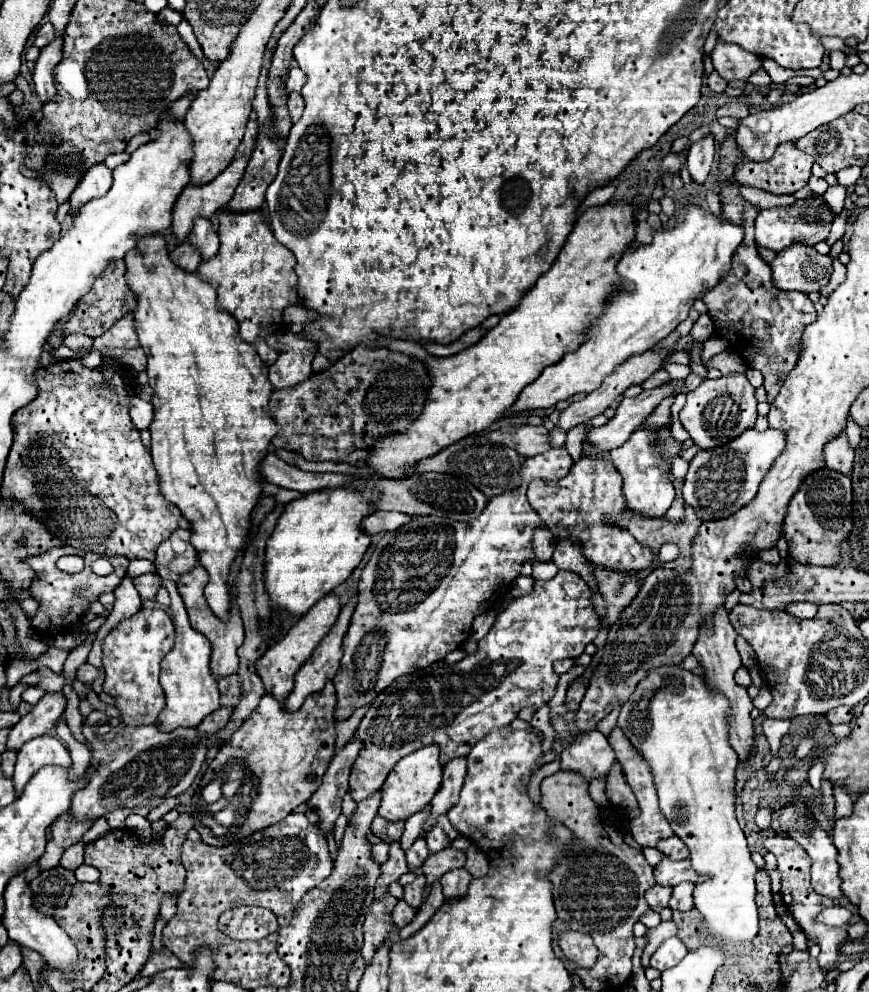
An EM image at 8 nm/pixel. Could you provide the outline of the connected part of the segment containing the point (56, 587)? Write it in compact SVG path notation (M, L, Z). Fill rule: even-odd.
M67 545L54 547L54 549L48 549L48 551L40 553L40 555L30 555L30 557L24 559L36 573L36 577L32 579L32 583L26 591L38 603L38 611L36 611L34 617L30 617L30 623L42 639L50 639L50 637L68 633L82 619L82 615L90 609L90 605L98 603L98 597L102 593L114 591L120 585L120 581L126 577L126 569L128 569L128 559L126 557L110 557L110 563L112 563L114 571L110 575L104 575L104 577L96 575L91 566L99 558L99 555L91 551L84 553L85 567L80 573L64 573L56 567L56 559L59 559L59 557L78 553L83 554L83 551Z

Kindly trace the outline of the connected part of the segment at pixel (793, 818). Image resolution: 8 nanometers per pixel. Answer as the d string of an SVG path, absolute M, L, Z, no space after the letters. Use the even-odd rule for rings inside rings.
M800 799L796 803L790 803L786 807L780 809L780 815L778 815L778 823L782 827L782 831L792 837L794 841L800 843L800 847L808 853L808 857L812 859L812 867L810 867L810 873L812 873L812 887L816 893L820 895L826 895L826 897L840 897L842 891L840 891L840 877L838 877L838 849L834 847L832 839L830 839L830 833L826 829L822 829L818 825L818 821L812 817L812 811L810 811L810 799Z

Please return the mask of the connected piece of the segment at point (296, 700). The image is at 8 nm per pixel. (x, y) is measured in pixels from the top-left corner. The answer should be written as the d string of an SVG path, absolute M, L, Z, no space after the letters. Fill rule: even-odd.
M358 593L348 599L348 603L342 607L342 613L340 613L336 625L332 627L332 631L320 641L320 645L314 649L312 657L302 665L300 673L296 675L294 691L286 699L288 709L298 709L310 693L320 691L324 687L324 681L332 679L336 675L336 671L340 669L342 637L348 629L356 603L358 603Z

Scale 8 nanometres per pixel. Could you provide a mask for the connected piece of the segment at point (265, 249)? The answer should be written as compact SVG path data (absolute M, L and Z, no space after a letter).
M226 213L220 221L218 237L220 249L216 257L202 261L196 275L210 283L218 283L218 309L230 313L238 321L242 339L256 347L266 365L272 365L278 359L278 351L266 343L272 325L282 321L282 313L288 305L298 305L302 301L296 289L296 259L274 239L270 225L262 221L260 213Z

